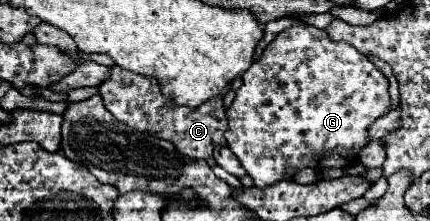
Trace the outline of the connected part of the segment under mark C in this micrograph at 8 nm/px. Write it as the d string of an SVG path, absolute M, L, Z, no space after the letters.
M113 65L109 69L111 69L109 79L105 79L101 85L97 85L97 91L105 103L105 109L109 113L113 113L113 117L117 117L117 121L129 125L131 129L171 141L177 147L177 151L187 155L189 159L205 159L211 167L215 165L213 149L217 145L227 145L225 131L229 129L221 97L213 97L199 109L181 107L171 99L161 97L161 91L159 91L155 79L141 77L137 73L121 69L117 65Z

